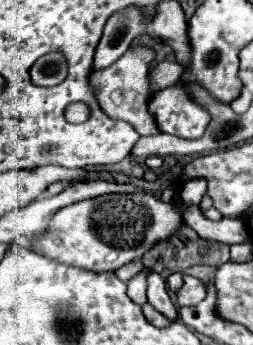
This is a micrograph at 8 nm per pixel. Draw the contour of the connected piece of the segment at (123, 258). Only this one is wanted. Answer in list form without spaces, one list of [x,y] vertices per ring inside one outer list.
[[[144,193],[100,195],[56,211],[44,237],[36,239],[38,251],[52,259],[90,271],[116,271],[126,263],[142,259],[142,255],[166,237],[172,237],[182,225],[176,205],[154,199]]]

